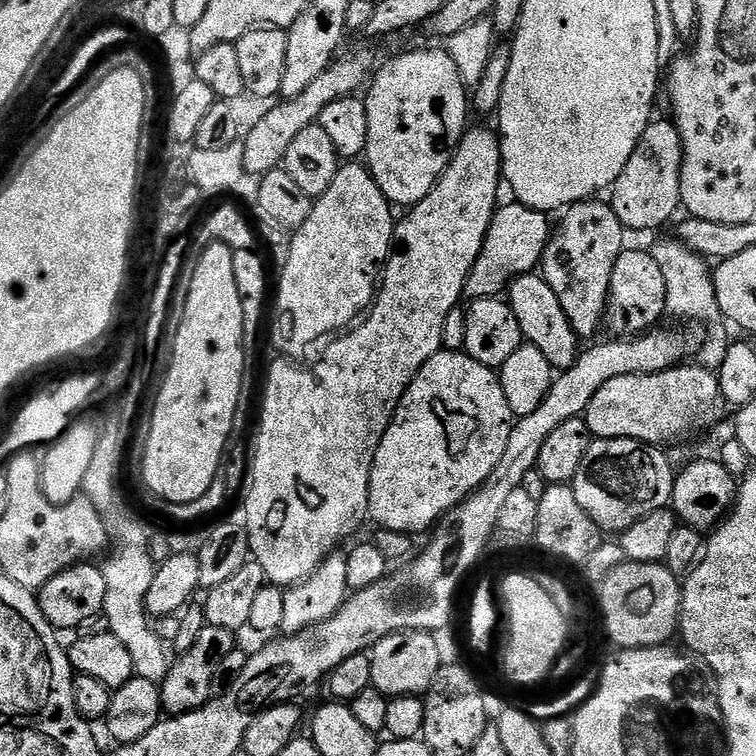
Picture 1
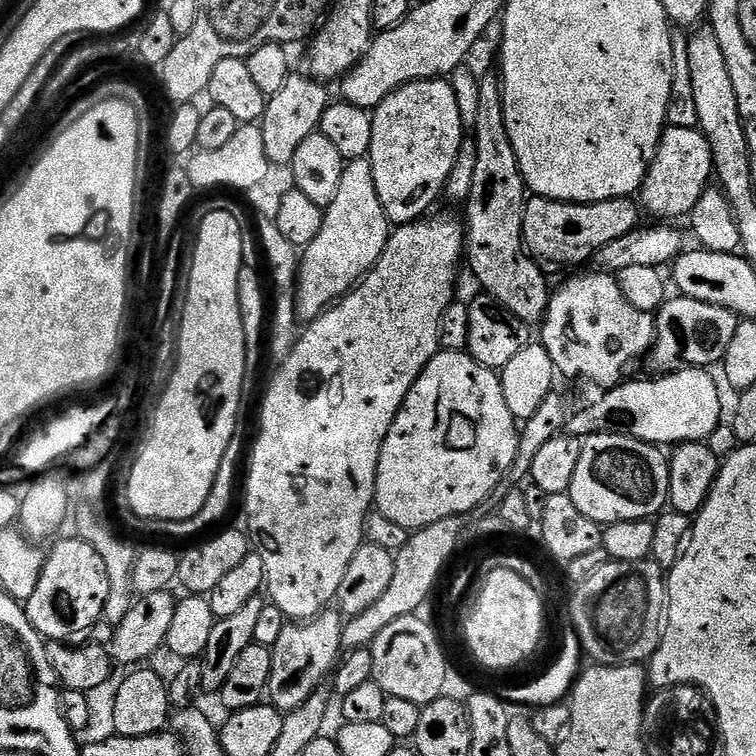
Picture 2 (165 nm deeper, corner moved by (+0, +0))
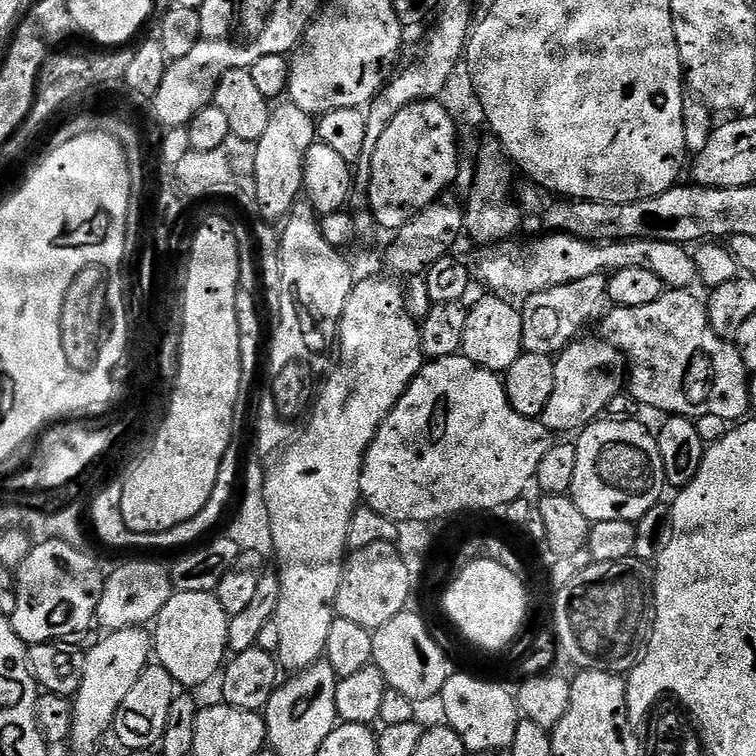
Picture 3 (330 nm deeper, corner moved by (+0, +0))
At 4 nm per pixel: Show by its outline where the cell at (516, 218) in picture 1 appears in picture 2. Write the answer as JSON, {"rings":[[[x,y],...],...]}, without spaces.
{"rings":[[[533,195],[524,209],[524,247],[545,274],[560,272],[563,268],[576,270],[587,265],[584,263],[591,261],[602,246],[641,227],[640,216],[641,209],[632,198],[614,198],[593,204],[567,204],[565,200],[548,200],[544,196]]]}

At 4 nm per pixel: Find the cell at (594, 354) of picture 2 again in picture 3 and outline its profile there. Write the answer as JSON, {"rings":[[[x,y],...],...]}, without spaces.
{"rings":[[[665,290],[658,299],[646,306],[613,307],[599,321],[599,335],[626,357],[630,365],[632,396],[638,403],[648,408],[661,408],[664,414],[673,416],[697,418],[716,414],[729,422],[743,421],[753,407],[748,393],[750,369],[735,343],[731,339],[723,340],[712,329],[714,320],[709,305],[705,301],[703,304],[694,293],[692,290]]]}

